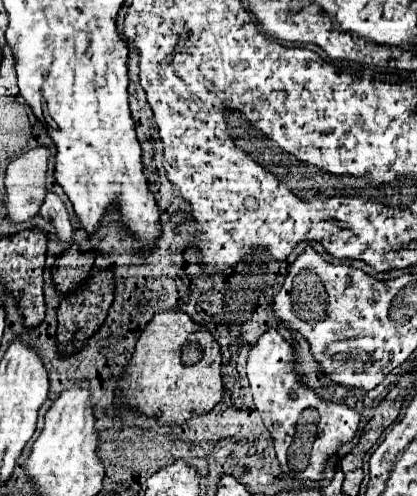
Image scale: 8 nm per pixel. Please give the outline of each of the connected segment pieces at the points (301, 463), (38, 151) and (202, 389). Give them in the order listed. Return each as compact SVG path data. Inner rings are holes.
M276 329L264 331L256 345L250 347L246 371L254 405L260 411L266 429L274 437L274 449L282 471L296 479L322 479L326 459L336 453L340 443L354 437L360 425L360 413L346 403L316 397L314 389L302 381L300 373L296 373L292 345Z
M40 145L32 151L22 153L6 169L6 191L8 191L8 215L14 223L28 221L40 211L46 193L46 169L48 169L48 147Z
M180 307L158 311L136 343L120 391L116 403L126 403L148 417L158 417L162 423L182 425L190 417L208 413L224 393L220 343Z

